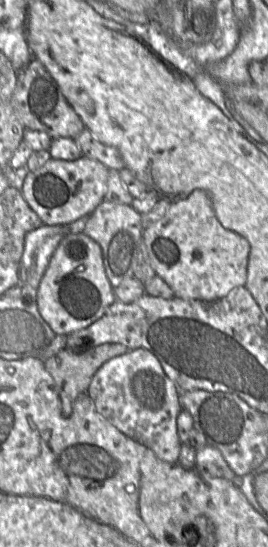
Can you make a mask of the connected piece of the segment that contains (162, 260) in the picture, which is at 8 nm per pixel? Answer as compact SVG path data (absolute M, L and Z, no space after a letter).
M195 189L188 197L172 202L162 219L143 230L143 242L156 275L169 285L178 298L213 301L246 284L249 242L221 225L205 190Z

